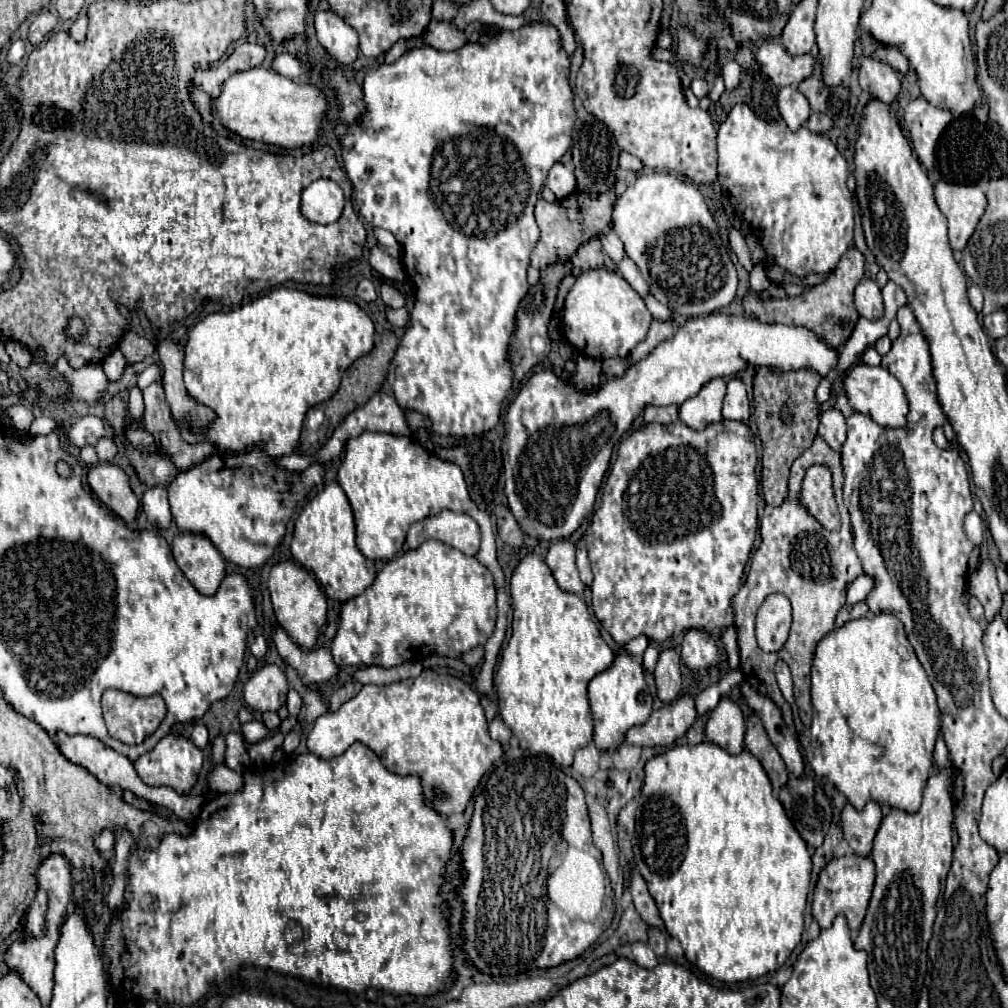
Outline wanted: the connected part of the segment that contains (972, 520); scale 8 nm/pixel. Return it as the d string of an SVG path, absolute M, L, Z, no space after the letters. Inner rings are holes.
M969 511L965 515L965 533L973 545L979 545L983 541L983 531L985 531L985 523L981 515L977 511Z

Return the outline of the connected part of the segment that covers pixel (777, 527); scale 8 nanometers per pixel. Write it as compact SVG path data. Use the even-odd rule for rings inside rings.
M819 435L813 439L811 447L805 449L793 463L791 475L789 475L789 499L779 507L771 509L771 505L765 507L763 519L761 519L761 547L755 551L751 559L751 569L747 575L745 585L735 595L733 607L735 607L735 627L739 637L739 655L741 655L741 671L745 681L759 691L761 695L767 695L777 707L781 707L783 713L789 715L789 705L783 699L781 691L777 691L777 683L773 679L773 665L783 659L793 675L795 683L795 699L799 707L811 707L809 687L811 687L811 659L815 653L815 647L819 639L829 635L835 625L835 617L839 609L845 605L847 585L857 579L857 575L863 575L863 567L855 555L853 549L853 537L849 527L849 513L841 499L841 485L843 485L843 471L841 471L841 455L833 451ZM815 463L825 465L831 471L833 477L833 491L835 501L839 505L841 513L841 527L839 531L827 531L807 515L805 509L799 507L797 497L801 491L803 477L807 469ZM771 593L783 593L791 605L793 605L793 625L789 631L789 639L785 647L777 653L765 653L759 649L755 641L755 613L759 605L771 595Z

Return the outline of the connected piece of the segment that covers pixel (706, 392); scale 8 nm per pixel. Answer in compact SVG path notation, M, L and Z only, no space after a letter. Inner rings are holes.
M711 379L697 397L687 399L679 407L679 421L687 427L701 431L707 427L707 423L721 421L721 405L725 397L725 381L723 379Z

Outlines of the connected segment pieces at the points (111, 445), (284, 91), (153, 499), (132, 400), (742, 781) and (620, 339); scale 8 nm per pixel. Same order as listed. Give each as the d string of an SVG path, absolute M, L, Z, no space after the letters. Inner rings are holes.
M101 437L99 439L99 443L97 443L99 461L111 461L117 453L119 453L119 447L117 447L117 443L111 437Z
M253 67L231 75L221 85L221 93L211 99L211 107L215 119L243 139L299 149L315 141L327 103L315 87L293 83L265 67Z
M163 487L147 489L143 495L143 511L151 525L165 529L171 523L171 511L167 503L167 491Z
M131 387L129 391L129 419L133 423L143 423L143 393L137 387Z
M699 743L695 747L673 747L667 753L651 759L645 765L645 785L641 791L641 799L637 805L637 823L635 823L635 835L633 835L633 857L635 863L647 881L649 893L657 903L659 915L665 923L665 929L671 937L679 939L685 959L695 965L701 973L707 977L713 977L721 983L743 983L743 981L753 981L759 979L771 971L777 971L787 957L793 953L797 943L801 941L803 933L803 911L807 905L807 893L809 893L809 879L811 879L811 855L807 851L807 845L787 819L783 805L779 803L777 797L773 797L771 781L761 767L761 763L747 751L743 749L739 755L729 755L721 747L713 743Z
M583 271L565 297L563 329L569 343L583 355L599 361L609 357L627 357L629 351L645 339L651 319L653 317L647 311L641 295L633 291L617 271Z

